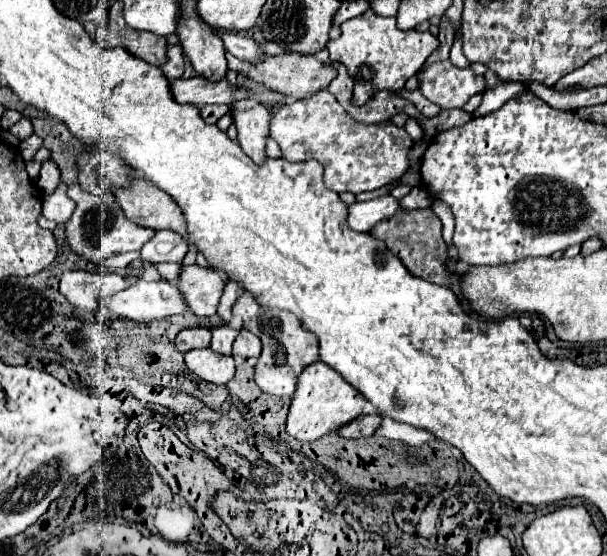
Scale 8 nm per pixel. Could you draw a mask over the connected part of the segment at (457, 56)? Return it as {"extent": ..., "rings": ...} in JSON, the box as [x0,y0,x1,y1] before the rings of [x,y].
{"extent":[449,38,469,68],"rings":[[[457,38],[455,40],[455,44],[453,44],[453,48],[451,48],[451,58],[449,58],[455,66],[459,66],[459,68],[469,68],[469,60],[463,56],[463,52],[461,52],[461,38]]]}

